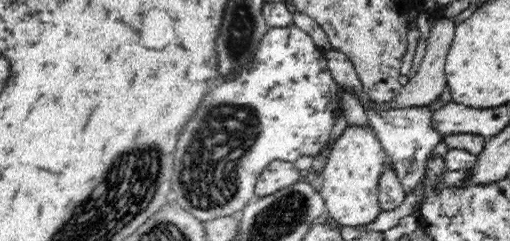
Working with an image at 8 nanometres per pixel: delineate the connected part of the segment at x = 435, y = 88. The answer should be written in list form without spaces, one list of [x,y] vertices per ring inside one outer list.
[[[443,16],[434,20],[426,39],[426,51],[416,71],[416,76],[409,79],[406,85],[402,86],[401,92],[389,104],[380,107],[380,104],[374,103],[374,106],[383,109],[398,109],[408,106],[433,105],[434,101],[446,91],[445,59],[450,46],[453,44],[456,26],[454,17]]]

